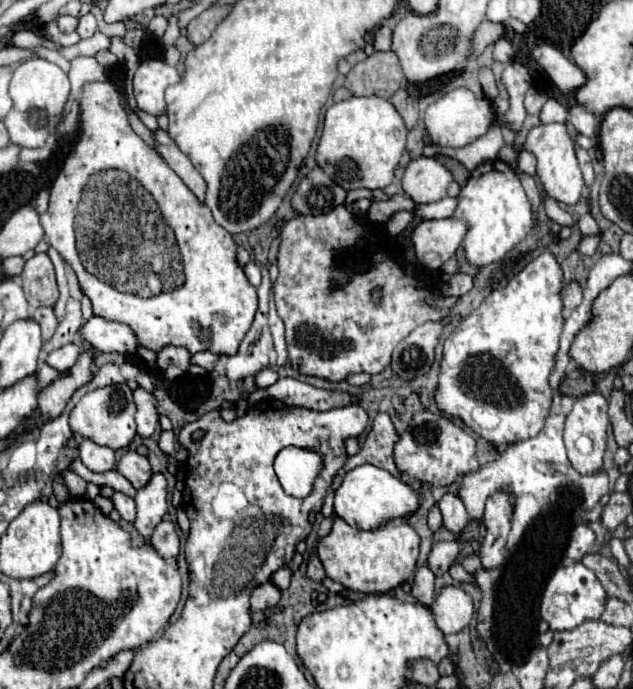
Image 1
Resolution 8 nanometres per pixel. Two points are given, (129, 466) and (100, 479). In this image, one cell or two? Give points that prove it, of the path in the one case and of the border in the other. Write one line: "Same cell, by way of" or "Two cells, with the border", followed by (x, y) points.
Two cells, with the border (115, 470), (118, 473), (120, 473), (120, 475), (123, 475), (128, 481), (130, 481), (130, 483), (137, 490)

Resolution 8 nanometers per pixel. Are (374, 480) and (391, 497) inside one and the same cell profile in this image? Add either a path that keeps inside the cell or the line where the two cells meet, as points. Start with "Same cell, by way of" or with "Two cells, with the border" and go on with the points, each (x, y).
Same cell, by way of (383, 489)

